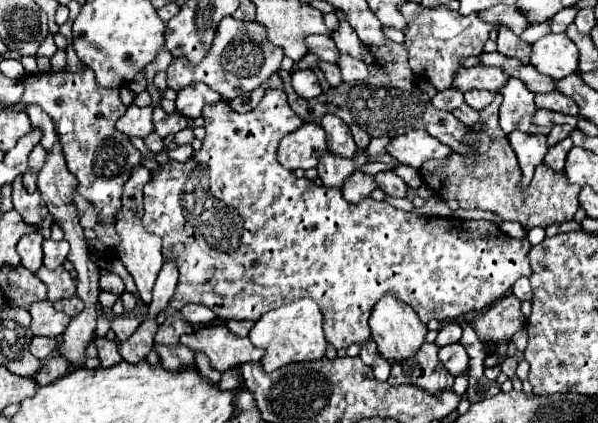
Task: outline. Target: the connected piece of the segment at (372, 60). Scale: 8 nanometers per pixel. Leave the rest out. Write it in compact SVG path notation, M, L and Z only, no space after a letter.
M389 39L381 47L363 45L363 63L369 67L369 77L365 81L361 81L361 83L341 83L339 87L331 87L329 91L321 93L313 101L307 101L303 97L299 97L291 87L291 75L287 71L279 69L261 87L233 99L231 107L239 113L247 113L247 111L257 107L257 103L263 99L263 95L269 89L281 89L281 91L287 93L289 107L303 121L307 121L307 117L323 117L323 115L331 113L331 115L341 117L347 125L359 125L371 137L381 137L381 135L397 137L397 135L403 135L411 129L425 129L429 135L433 135L441 143L449 145L455 153L461 153L461 155L473 153L473 147L463 143L463 137L467 135L467 127L461 125L459 119L453 117L453 113L435 109L431 99L425 95L425 91L421 91L419 85L415 83L417 77L407 63L407 51L405 51L403 45L393 43Z

